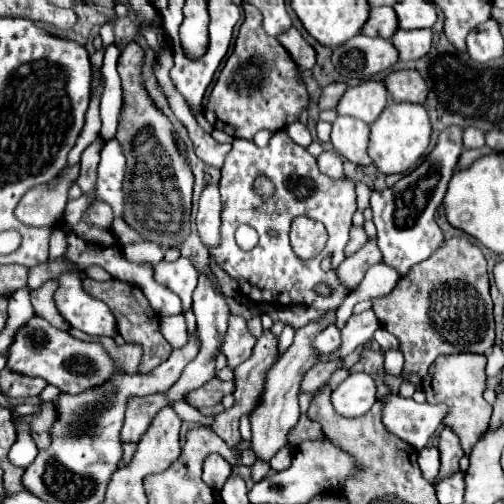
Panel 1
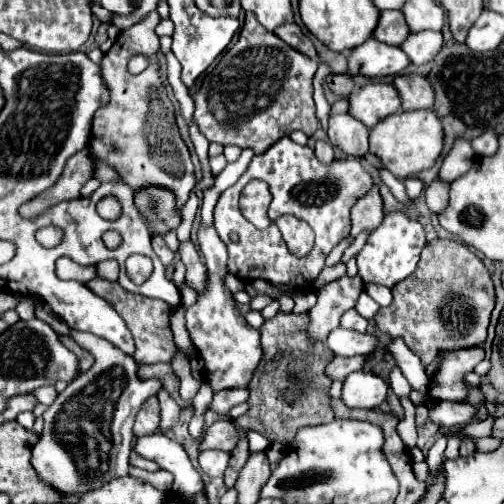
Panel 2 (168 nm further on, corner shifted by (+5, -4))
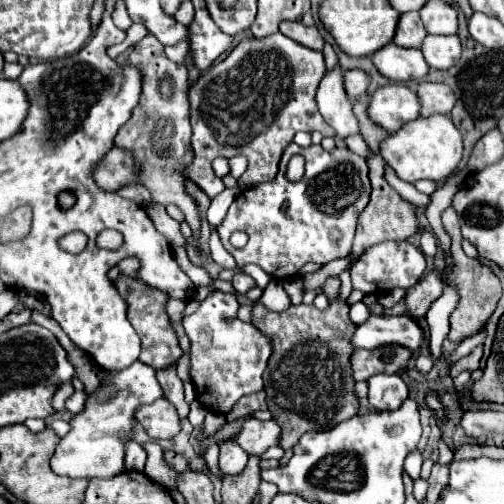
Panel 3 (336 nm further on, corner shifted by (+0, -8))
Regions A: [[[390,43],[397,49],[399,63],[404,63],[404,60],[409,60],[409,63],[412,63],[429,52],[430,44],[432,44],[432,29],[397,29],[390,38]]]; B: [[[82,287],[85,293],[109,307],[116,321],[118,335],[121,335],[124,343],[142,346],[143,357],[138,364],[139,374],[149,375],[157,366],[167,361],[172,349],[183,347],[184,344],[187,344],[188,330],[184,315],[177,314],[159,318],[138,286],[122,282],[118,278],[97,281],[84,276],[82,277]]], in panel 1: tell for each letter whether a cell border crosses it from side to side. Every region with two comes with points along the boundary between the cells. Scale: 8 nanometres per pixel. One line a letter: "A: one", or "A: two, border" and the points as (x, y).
A: one
B: two, border (160, 318), (158, 320), (159, 331), (172, 348)

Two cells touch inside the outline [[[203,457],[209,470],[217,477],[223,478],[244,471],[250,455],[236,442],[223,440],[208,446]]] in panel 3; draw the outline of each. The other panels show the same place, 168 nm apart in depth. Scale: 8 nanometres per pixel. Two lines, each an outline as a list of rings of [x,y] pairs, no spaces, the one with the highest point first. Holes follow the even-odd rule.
[[[223,440],[219,445],[218,468],[223,475],[237,475],[244,471],[249,453],[233,441]]]
[[[219,443],[211,444],[205,450],[203,455],[207,467],[213,474],[216,474],[217,477],[223,478],[225,475],[218,468],[218,453],[220,451]]]

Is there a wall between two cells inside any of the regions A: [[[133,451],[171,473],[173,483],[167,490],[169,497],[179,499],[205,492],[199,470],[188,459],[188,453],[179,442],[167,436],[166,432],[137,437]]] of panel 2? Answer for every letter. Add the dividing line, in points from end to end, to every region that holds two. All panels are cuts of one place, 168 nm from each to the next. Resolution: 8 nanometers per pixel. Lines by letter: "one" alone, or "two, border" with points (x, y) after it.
A: one

